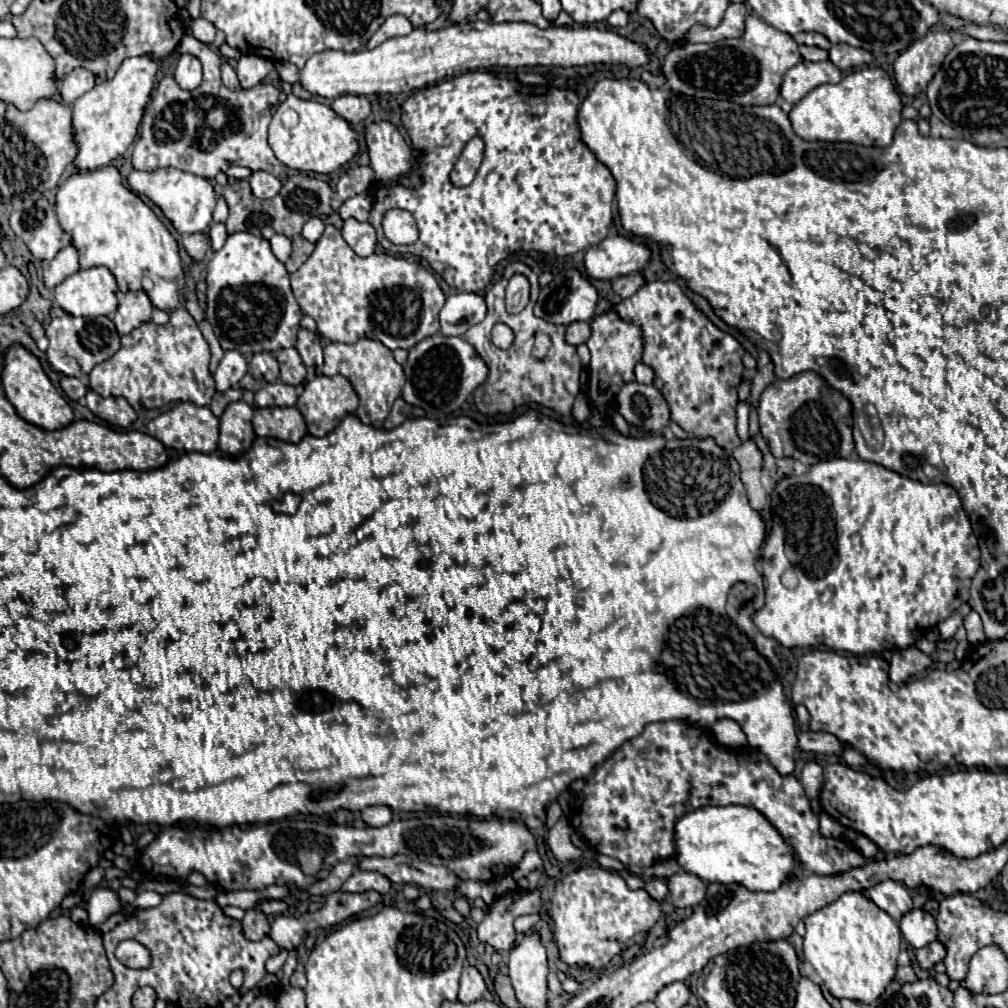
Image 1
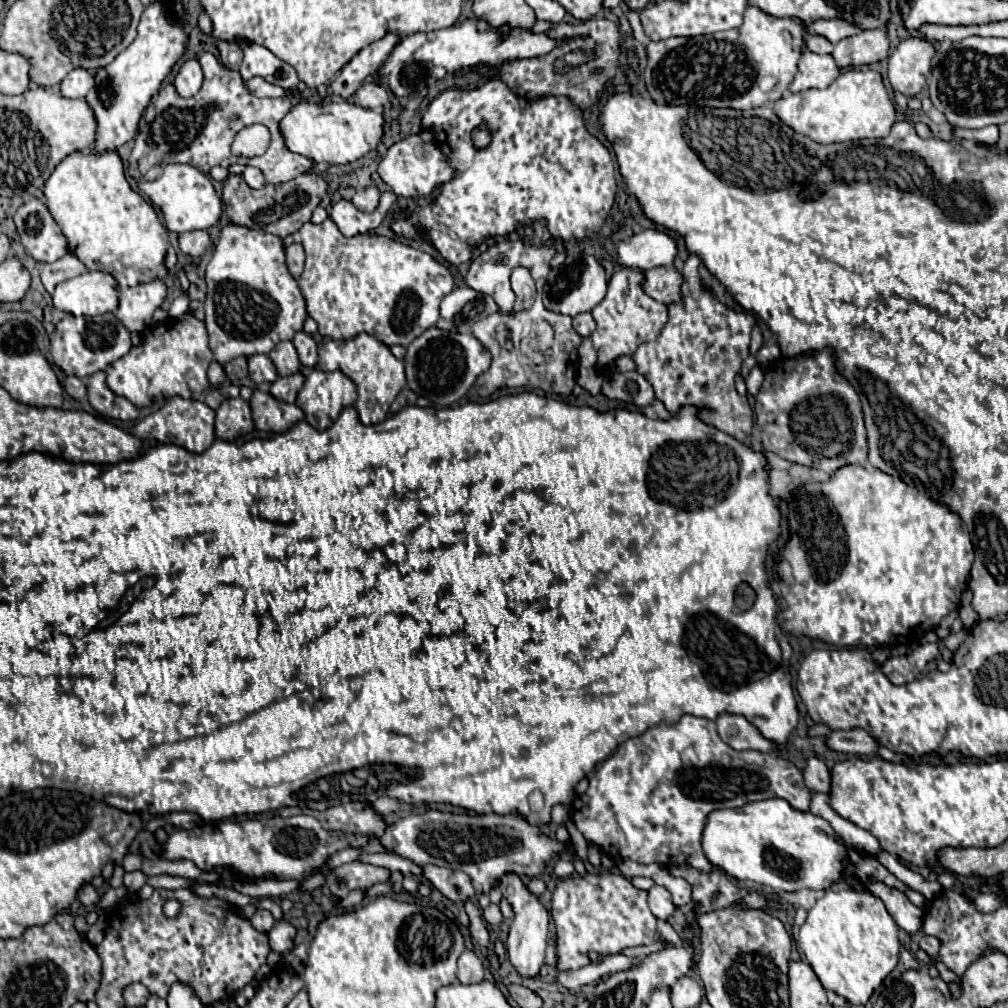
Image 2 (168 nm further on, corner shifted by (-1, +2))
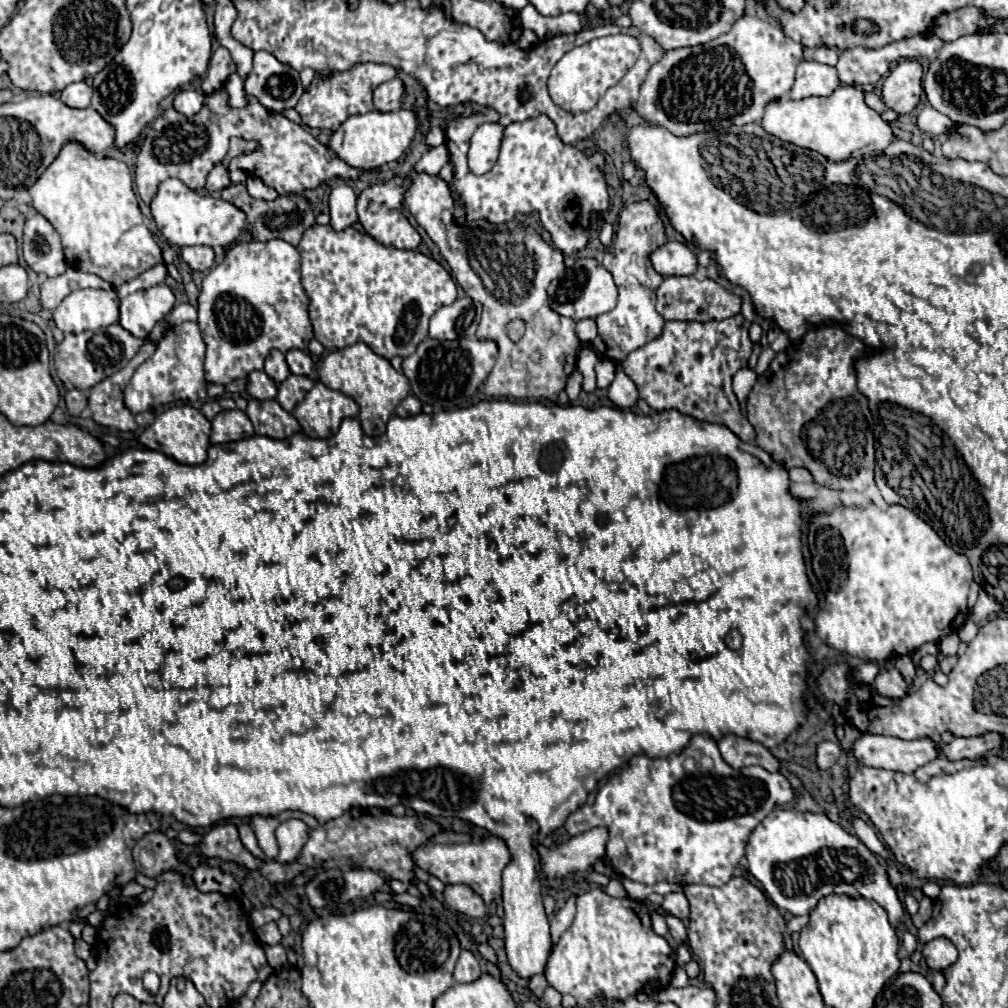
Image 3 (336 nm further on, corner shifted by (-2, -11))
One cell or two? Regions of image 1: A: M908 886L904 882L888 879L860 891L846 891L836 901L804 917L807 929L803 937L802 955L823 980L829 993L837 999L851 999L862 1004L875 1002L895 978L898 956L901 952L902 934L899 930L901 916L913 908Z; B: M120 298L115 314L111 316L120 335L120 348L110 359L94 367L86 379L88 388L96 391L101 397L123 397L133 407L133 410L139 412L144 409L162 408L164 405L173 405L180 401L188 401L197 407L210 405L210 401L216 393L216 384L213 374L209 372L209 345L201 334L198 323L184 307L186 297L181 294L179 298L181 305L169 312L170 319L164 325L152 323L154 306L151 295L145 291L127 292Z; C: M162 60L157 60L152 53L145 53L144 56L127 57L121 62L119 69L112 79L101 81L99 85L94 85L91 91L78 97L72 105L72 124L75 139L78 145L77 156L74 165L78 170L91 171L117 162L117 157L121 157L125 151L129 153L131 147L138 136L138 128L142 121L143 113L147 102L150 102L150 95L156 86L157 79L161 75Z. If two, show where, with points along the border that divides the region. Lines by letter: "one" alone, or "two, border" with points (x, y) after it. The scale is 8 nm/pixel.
A: two, border (859, 892), (879, 907), (898, 922)
B: two, border (151, 322), (144, 322), (120, 336)
C: one

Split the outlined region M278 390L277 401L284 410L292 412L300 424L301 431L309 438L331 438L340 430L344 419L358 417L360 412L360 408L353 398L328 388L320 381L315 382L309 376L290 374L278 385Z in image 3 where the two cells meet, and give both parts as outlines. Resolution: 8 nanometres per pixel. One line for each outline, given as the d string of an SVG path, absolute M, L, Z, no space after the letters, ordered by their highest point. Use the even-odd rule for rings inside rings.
M290 374L286 380L278 385L276 399L287 412L292 412L307 392L316 384L309 376Z
M318 381L292 410L303 434L309 438L331 438L346 418L358 417L360 408L353 398Z

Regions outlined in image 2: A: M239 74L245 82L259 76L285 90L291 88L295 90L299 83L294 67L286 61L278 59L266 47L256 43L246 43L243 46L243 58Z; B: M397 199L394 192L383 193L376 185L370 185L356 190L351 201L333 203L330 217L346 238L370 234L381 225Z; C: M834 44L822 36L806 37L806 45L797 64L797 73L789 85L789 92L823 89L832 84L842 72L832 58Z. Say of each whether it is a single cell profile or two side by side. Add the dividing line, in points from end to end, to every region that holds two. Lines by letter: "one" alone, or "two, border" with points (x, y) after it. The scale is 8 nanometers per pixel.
A: one
B: two, border (383, 193), (378, 199), (378, 204), (371, 212), (364, 212), (350, 202)
C: two, border (805, 48), (813, 52), (830, 54)

